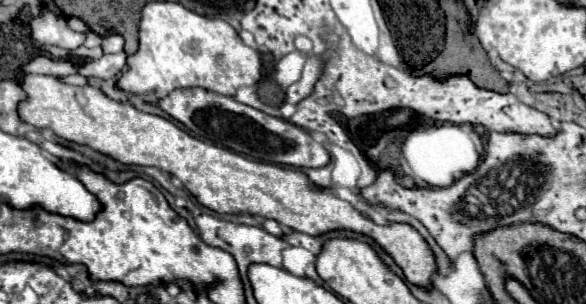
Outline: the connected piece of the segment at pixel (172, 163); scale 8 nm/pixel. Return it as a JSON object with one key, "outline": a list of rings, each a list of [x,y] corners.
{"outline":[[[28,74],[22,78],[22,90],[26,92],[26,100],[20,102],[18,116],[36,130],[48,128],[58,138],[90,146],[126,166],[154,166],[168,172],[170,176],[180,178],[184,188],[202,206],[220,214],[258,214],[310,236],[320,236],[330,230],[362,232],[374,238],[396,260],[412,284],[432,286],[430,274],[436,270],[436,262],[424,238],[412,226],[378,226],[348,202],[322,190],[316,192],[314,184],[302,170],[256,162],[228,148],[206,144],[178,128],[174,122],[140,112],[130,104],[116,102],[94,86],[70,86],[60,82],[58,76]]]}

